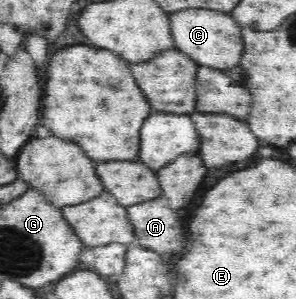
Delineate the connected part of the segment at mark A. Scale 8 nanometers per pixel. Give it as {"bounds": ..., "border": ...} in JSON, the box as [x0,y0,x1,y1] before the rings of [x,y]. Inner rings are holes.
{"bounds":[126,196,183,254],"border":[[[164,196],[126,206],[126,215],[131,223],[135,244],[159,254],[179,252],[183,248],[183,224],[177,214],[167,206]]]}

